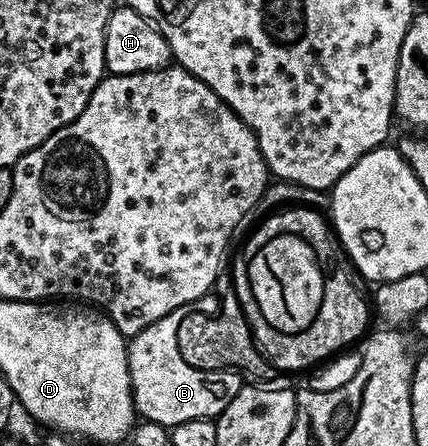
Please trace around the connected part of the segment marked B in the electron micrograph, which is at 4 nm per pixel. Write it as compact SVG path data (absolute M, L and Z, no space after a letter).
M175 310L162 316L162 320L150 323L145 330L138 332L128 342L128 367L132 381L132 399L136 405L137 415L143 421L157 422L169 428L182 424L186 420L198 420L199 418L215 420L219 418L222 411L230 404L230 400L234 400L234 396L242 385L241 375L235 369L232 369L233 371L230 368L199 371L198 368L192 368L186 364L185 360L182 360L182 355L179 352L182 339L177 335L177 327L184 313L184 310Z

